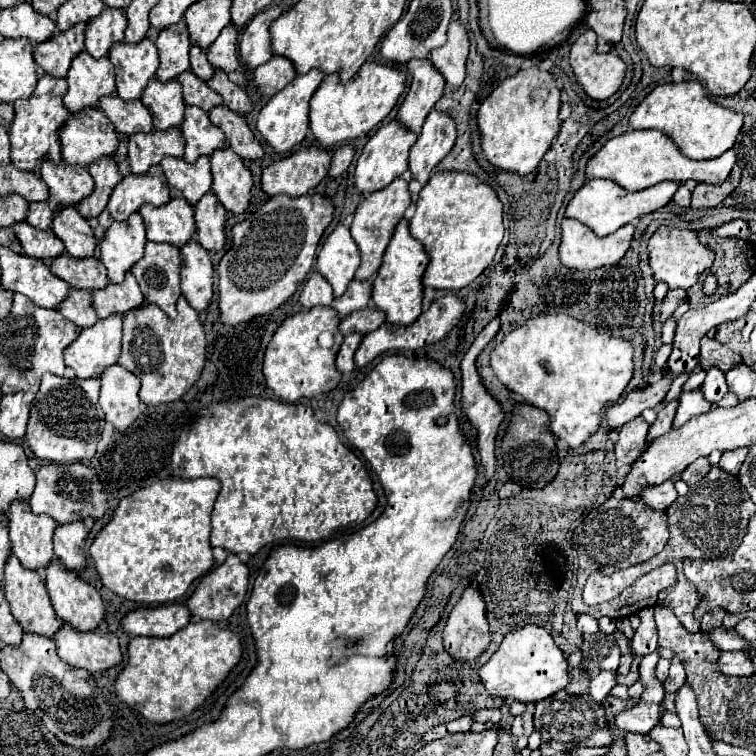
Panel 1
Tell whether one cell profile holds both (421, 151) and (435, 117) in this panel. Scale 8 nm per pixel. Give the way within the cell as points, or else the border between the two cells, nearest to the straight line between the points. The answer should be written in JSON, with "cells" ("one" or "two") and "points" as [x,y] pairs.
{"cells":"one","points":[[421,146]]}

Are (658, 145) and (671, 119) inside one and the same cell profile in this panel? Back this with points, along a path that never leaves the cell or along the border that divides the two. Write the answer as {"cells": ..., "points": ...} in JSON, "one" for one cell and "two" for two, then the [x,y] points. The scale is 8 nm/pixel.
{"cells":"two","points":[[630,129],[663,132],[663,135],[668,136],[678,147],[678,150],[690,160],[716,159],[718,156],[723,156],[724,152],[733,149]]}

